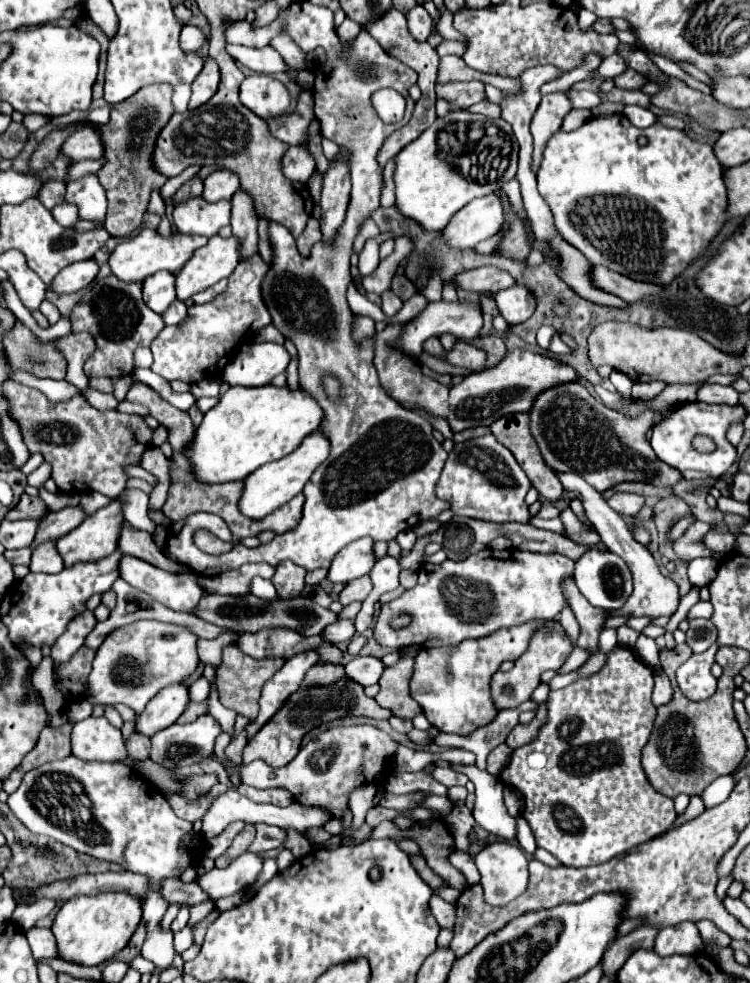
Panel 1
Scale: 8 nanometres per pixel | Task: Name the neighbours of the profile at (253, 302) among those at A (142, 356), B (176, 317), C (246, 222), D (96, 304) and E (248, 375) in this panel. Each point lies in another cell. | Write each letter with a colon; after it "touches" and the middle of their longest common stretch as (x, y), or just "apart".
A: touches (152, 356)
B: touches (179, 322)
C: touches (249, 255)
D: touches (155, 336)
E: touches (233, 354)

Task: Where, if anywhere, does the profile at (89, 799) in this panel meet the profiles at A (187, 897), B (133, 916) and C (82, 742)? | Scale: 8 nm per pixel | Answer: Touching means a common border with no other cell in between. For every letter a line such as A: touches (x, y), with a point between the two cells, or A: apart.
A: touches (161, 888)
B: touches (141, 910)
C: touches (104, 762)

